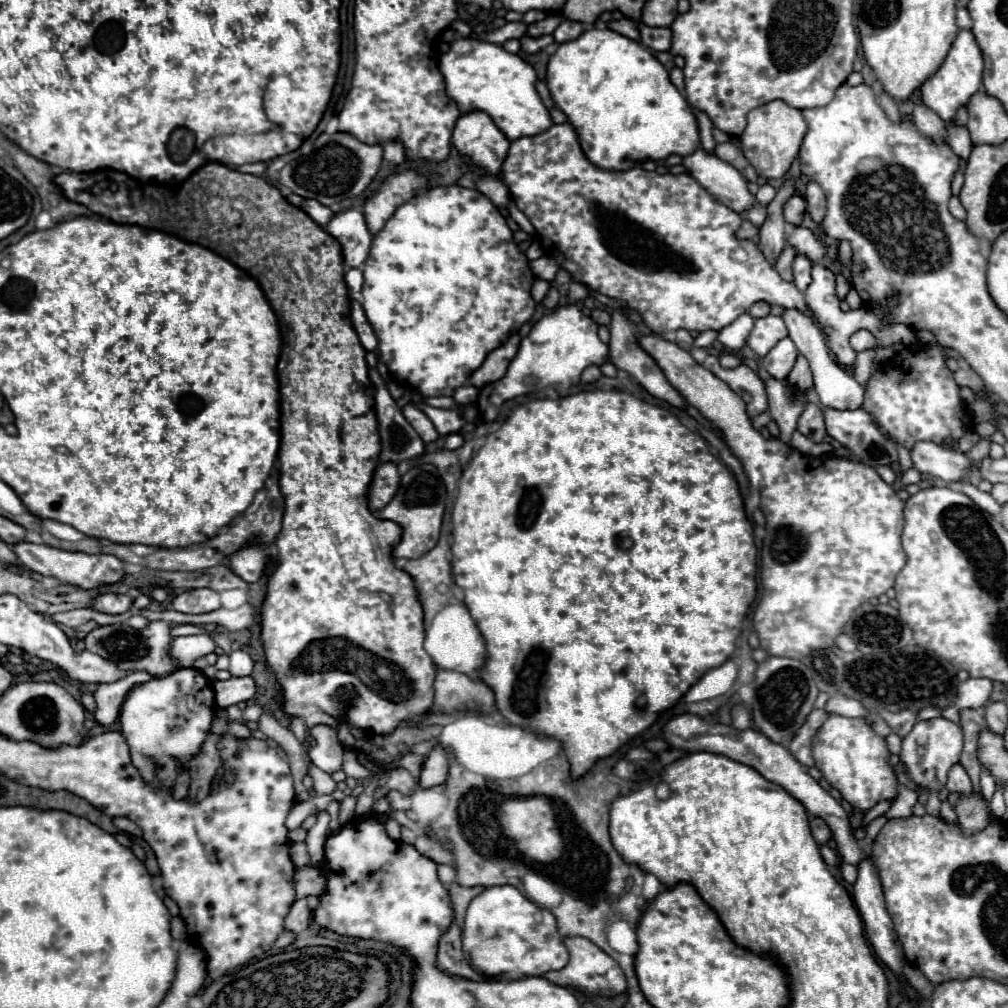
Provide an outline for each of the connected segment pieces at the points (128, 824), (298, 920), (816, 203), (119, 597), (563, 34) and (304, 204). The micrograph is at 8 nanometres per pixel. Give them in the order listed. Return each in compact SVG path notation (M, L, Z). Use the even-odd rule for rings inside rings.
M116 818L114 820L114 824L122 830L122 832L126 832L126 834L132 834L132 836L142 836L142 830L132 822L132 820L128 820L128 818Z
M296 900L284 920L284 930L302 934L310 926L310 922L312 922L312 912L306 906L306 900Z
M810 182L808 190L804 194L804 200L806 200L806 212L820 226L826 216L826 198L824 198L822 188L816 182Z
M100 594L92 602L92 608L104 614L122 614L130 606L132 606L132 598L126 594Z
M564 20L564 22L556 28L556 32L554 32L554 40L556 40L558 44L562 44L562 42L570 42L570 40L578 38L582 32L584 32L584 24L582 24L582 22Z
M300 200L300 208L302 208L314 222L318 222L320 226L326 226L326 222L334 216L334 212L332 212L330 208L322 206L322 204L316 202L316 200Z

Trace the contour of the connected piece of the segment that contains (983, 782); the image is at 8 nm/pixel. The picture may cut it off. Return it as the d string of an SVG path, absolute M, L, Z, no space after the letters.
M982 768L982 774L980 774L980 786L982 786L982 796L984 796L986 804L990 804L992 794L996 792L996 780L984 768Z

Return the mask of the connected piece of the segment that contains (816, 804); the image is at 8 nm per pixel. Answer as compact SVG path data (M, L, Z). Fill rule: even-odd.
M682 714L682 716L674 716L666 726L664 726L664 738L668 740L668 744L672 748L678 750L686 750L686 752L714 752L714 754L722 754L726 758L732 758L736 762L742 762L746 766L752 766L754 770L758 770L766 780L782 786L784 790L788 790L796 800L800 800L804 804L804 808L808 810L808 814L818 816L822 820L826 820L826 824L832 828L840 858L848 864L858 864L864 856L864 852L860 850L850 822L848 822L848 814L842 808L842 818L840 818L840 804L806 772L806 768L788 752L786 746L774 744L770 742L762 732L748 728L748 730L734 730L732 726L724 726L724 724L708 724L706 720L692 716L692 714Z

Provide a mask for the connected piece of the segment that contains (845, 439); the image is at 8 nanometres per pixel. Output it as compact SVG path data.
M862 408L858 410L824 410L824 418L826 418L826 432L830 438L834 438L836 442L840 442L846 450L848 450L848 456L846 460L852 460L852 462L860 462L864 466L892 466L894 462L898 462L898 450L896 450L896 444L886 438L878 426L874 424L874 420L870 418L870 414Z

